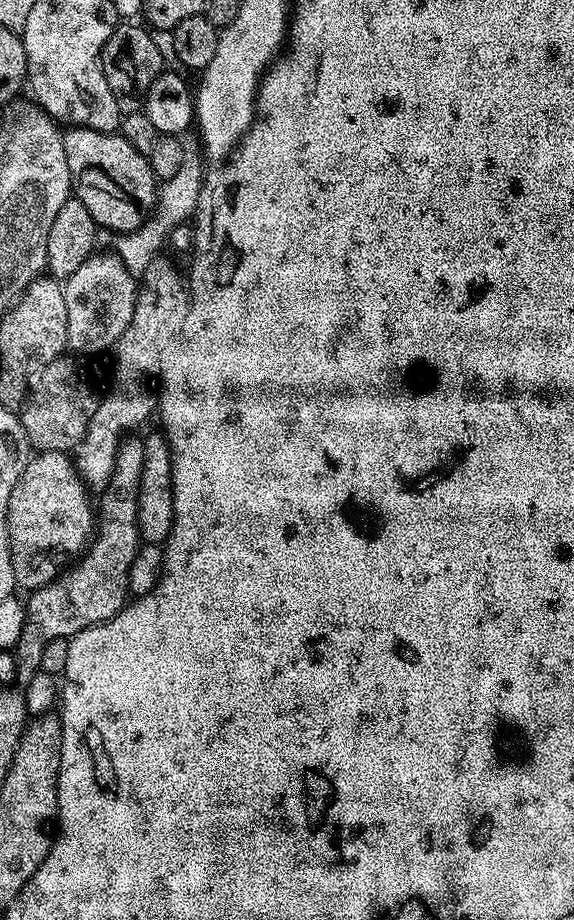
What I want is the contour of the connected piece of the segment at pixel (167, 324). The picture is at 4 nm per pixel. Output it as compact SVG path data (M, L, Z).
M160 258L153 260L152 265L142 274L132 324L126 326L122 338L114 345L116 365L112 368L112 389L105 396L103 393L97 403L94 418L90 420L90 426L78 449L78 471L84 477L85 484L94 490L102 490L110 482L116 456L125 437L135 433L132 431L142 427L151 416L153 419L158 408L154 373L161 367L166 353L177 343L186 326L189 289L185 281L183 284L179 276L162 261Z

